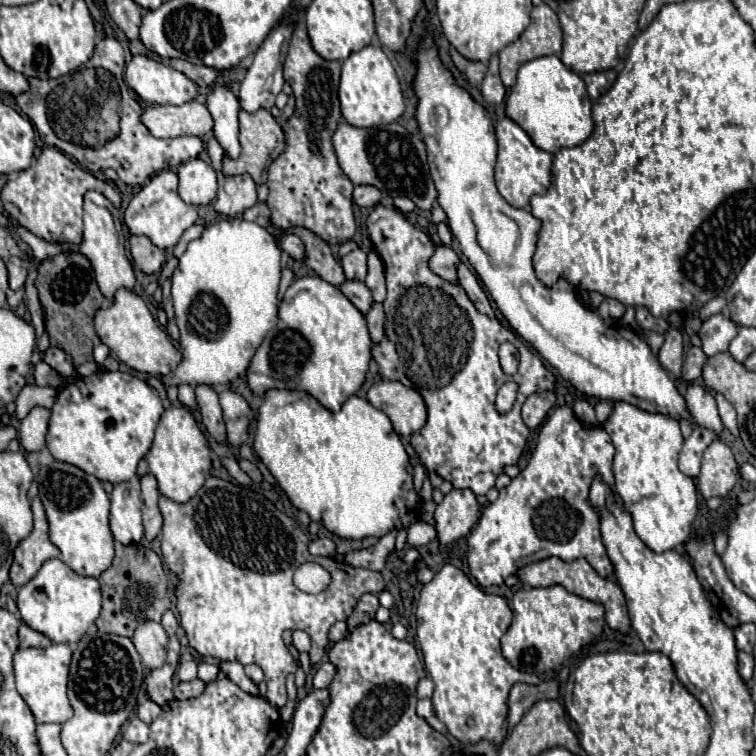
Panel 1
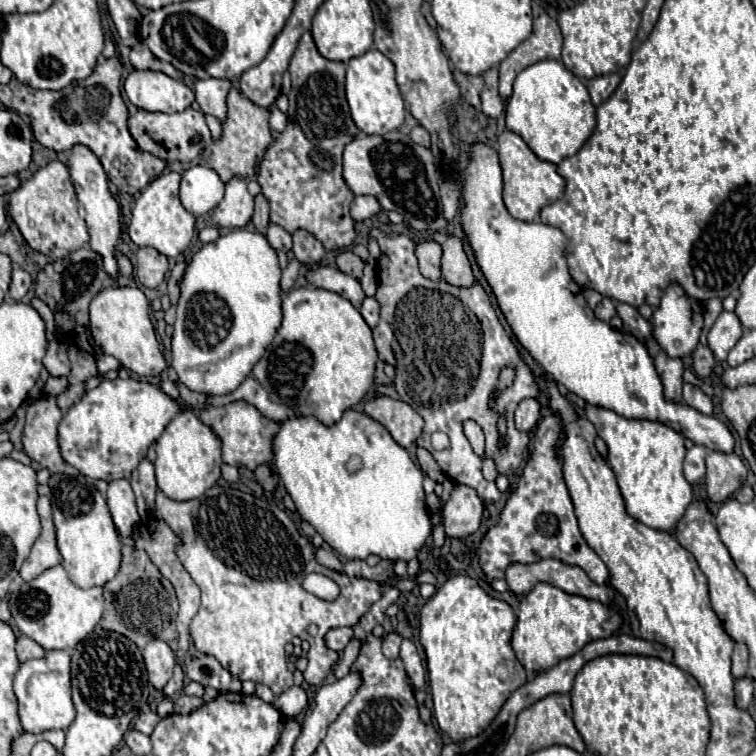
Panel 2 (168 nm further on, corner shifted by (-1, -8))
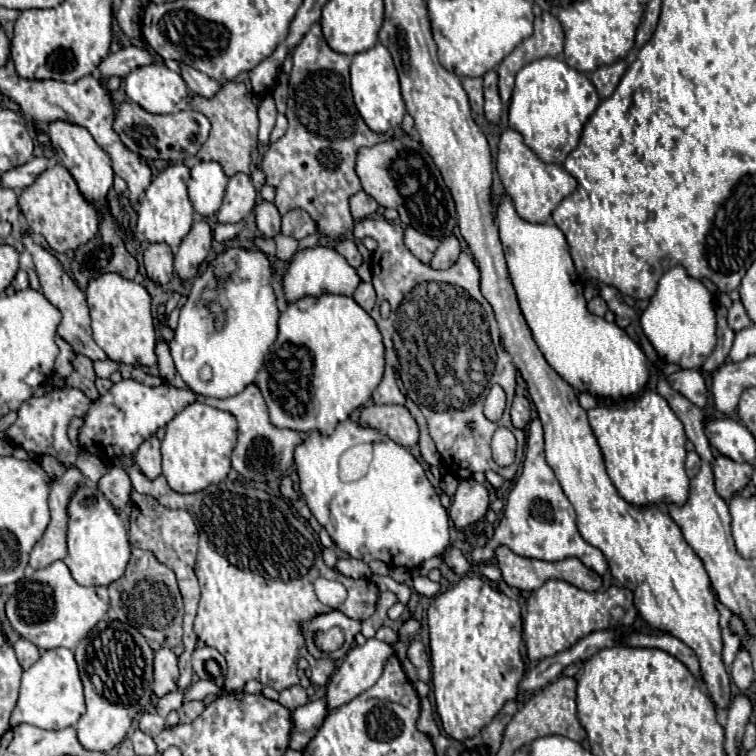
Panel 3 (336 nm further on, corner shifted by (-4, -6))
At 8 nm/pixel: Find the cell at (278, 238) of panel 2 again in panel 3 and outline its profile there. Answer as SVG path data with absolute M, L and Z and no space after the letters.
M262 202L256 206L256 224L266 238L276 238L280 234L280 212L272 202Z

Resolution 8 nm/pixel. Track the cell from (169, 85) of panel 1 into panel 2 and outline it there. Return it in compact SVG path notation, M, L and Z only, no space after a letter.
M133 70L123 88L131 104L149 112L181 112L195 100L187 84L153 70Z

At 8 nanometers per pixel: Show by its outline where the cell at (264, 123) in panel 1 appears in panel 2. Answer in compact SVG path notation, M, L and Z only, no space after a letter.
M231 88L227 94L227 118L221 122L221 136L205 146L203 160L207 162L209 168L213 168L219 174L223 182L229 182L231 176L253 180L257 164L265 154L265 148L269 148L269 144L271 144L269 110L253 104L237 88Z

